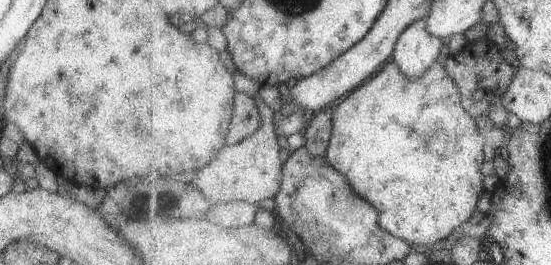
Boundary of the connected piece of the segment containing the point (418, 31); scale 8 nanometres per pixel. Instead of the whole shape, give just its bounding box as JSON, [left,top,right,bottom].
[392,18,445,77]

